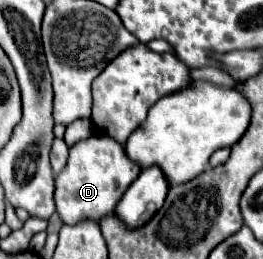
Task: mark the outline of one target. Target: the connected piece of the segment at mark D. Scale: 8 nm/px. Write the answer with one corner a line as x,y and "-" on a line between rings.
95,133
71,147
67,165
57,175
57,189
55,189
57,213
67,225
75,225
81,219
99,221
103,215
113,213
121,195
139,173
141,167
127,157
125,147
119,141
115,141
105,133

